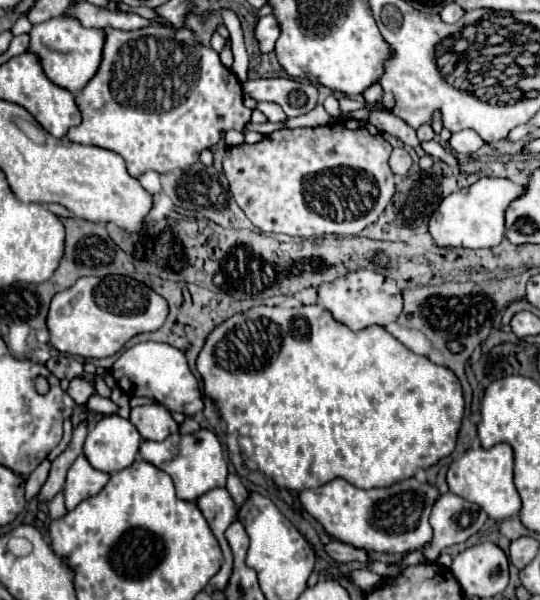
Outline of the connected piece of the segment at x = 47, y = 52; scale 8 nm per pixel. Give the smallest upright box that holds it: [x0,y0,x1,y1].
[29,16,105,94]

